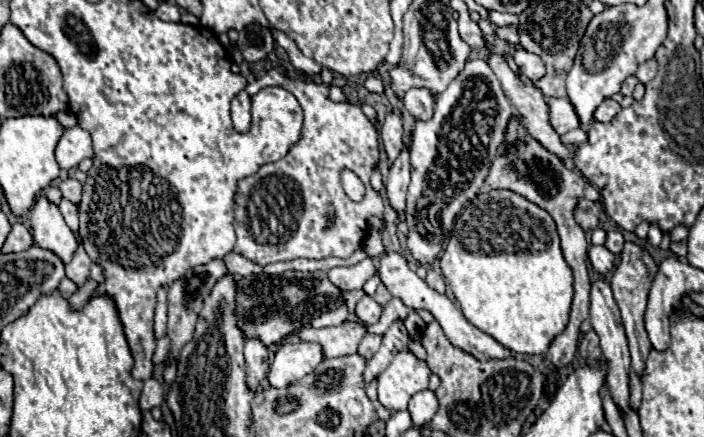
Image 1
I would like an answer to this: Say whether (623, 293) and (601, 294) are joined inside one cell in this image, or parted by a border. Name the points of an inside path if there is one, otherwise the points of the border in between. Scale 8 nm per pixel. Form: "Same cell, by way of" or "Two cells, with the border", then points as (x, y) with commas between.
Two cells, with the border (609, 280), (614, 295), (614, 300), (616, 300), (617, 307), (620, 308), (621, 319), (628, 339), (629, 353), (631, 358), (631, 370)

